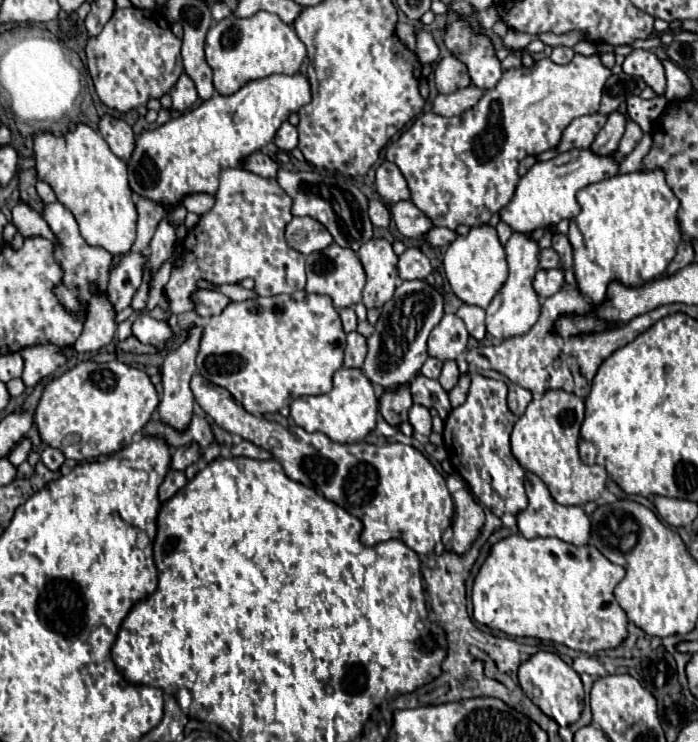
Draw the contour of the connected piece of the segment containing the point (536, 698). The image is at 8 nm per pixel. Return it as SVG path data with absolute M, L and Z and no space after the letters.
M539 652L533 654L527 662L523 662L519 666L519 684L527 694L527 698L537 708L541 708L549 718L553 718L559 726L571 726L583 710L585 690L579 674L553 652Z

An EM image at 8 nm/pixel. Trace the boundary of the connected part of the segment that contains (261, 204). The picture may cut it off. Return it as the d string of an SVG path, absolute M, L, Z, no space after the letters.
M243 168L223 170L219 174L219 190L215 192L213 208L189 230L187 246L181 250L181 264L173 266L171 278L163 288L167 310L155 306L149 316L169 320L171 314L179 316L191 312L199 280L213 280L213 284L223 286L253 278L259 296L305 290L305 256L293 250L285 240L285 228L289 220L293 220L291 206L293 200L289 200L289 194L279 186L277 178L263 178Z

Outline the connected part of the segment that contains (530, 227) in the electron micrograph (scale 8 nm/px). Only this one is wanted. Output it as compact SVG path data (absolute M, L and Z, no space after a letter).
M569 150L547 162L537 162L517 184L513 200L501 208L501 222L509 224L513 232L533 232L537 228L555 226L561 220L571 220L579 212L575 194L595 182L607 180L617 174L617 162L613 156L597 156L591 150Z

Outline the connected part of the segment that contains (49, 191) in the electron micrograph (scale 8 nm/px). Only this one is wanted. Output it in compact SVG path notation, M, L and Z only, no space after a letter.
M37 180L37 194L41 196L43 202L55 202L57 200L53 188L47 182L43 182L43 180Z

